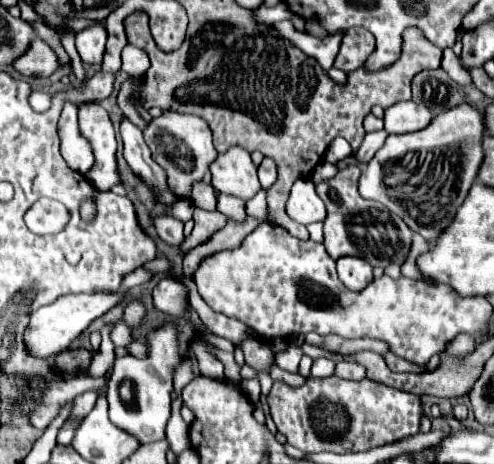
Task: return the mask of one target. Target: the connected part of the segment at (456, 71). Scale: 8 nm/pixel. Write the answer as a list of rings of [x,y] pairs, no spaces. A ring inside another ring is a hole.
[[[445,48],[443,50],[443,60],[441,60],[441,68],[449,74],[449,78],[453,78],[455,82],[461,82],[461,84],[471,84],[473,80],[469,78],[469,72],[461,68],[461,62],[459,58],[453,54],[453,50]]]

